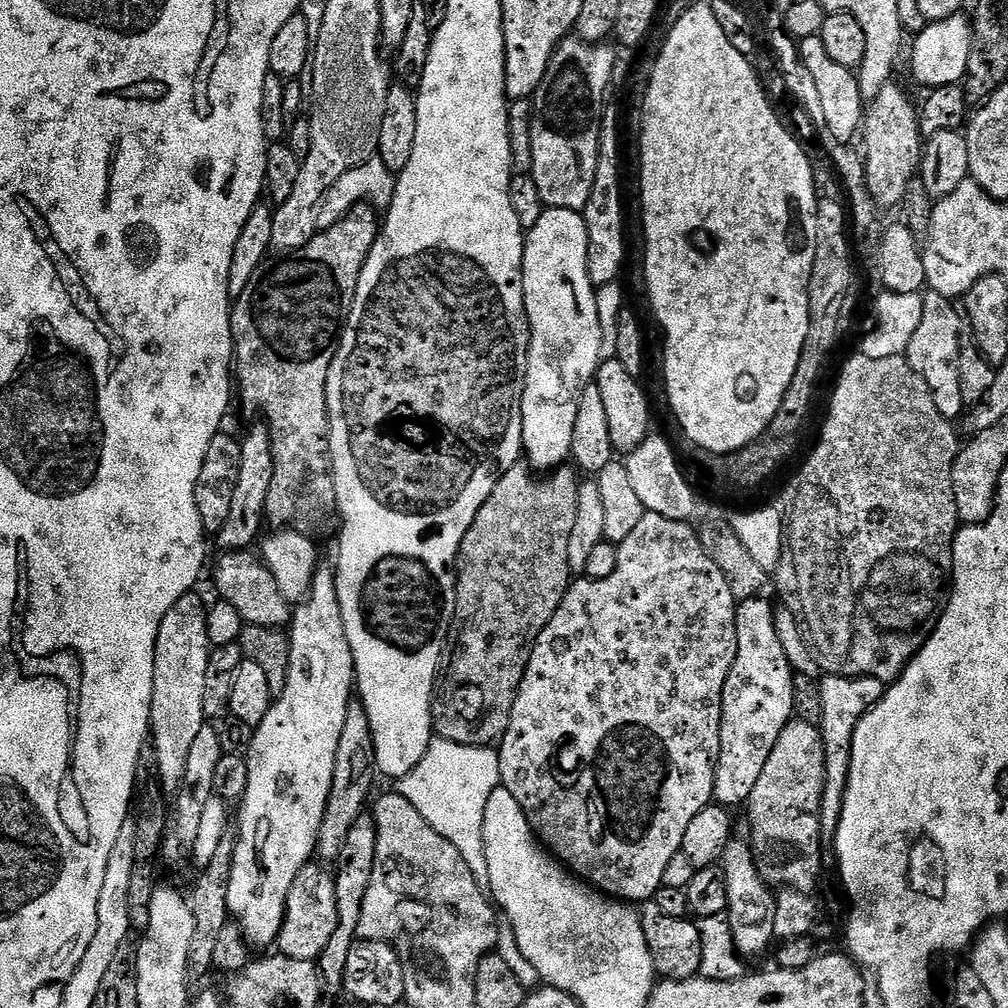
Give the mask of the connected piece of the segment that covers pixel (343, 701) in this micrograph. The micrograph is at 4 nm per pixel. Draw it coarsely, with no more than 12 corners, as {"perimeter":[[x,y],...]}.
{"perimeter":[[336,574],[251,733],[228,911],[279,937],[354,696]]}

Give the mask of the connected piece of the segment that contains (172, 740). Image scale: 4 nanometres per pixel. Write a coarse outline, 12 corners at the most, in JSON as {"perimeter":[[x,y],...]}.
{"perimeter":[[187,592],[162,618],[150,743],[180,791],[206,725],[208,608]]}

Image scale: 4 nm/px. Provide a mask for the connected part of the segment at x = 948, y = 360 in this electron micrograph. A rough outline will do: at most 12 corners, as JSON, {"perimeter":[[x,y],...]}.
{"perimeter":[[923,293],[906,359],[942,418],[966,412],[958,312]]}

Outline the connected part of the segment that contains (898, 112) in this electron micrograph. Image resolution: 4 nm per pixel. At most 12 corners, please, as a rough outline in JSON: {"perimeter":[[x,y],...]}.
{"perimeter":[[896,85],[867,101],[865,182],[881,209],[917,179],[920,113]]}

